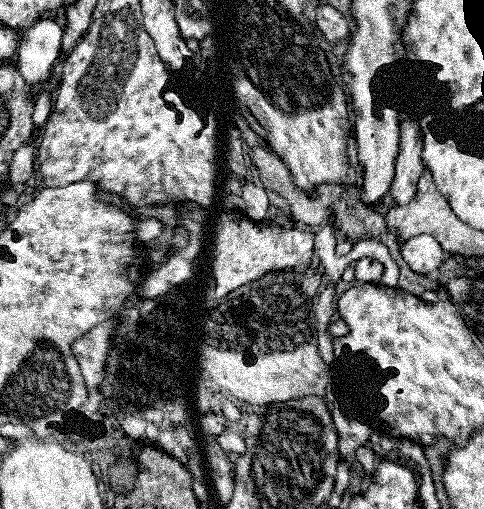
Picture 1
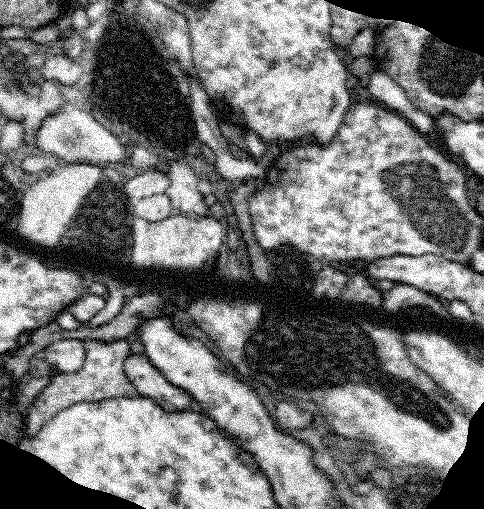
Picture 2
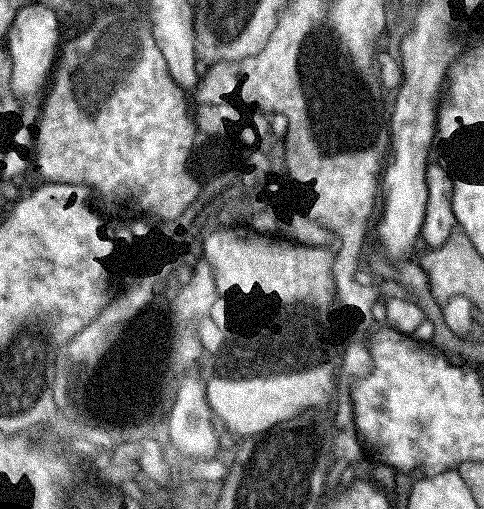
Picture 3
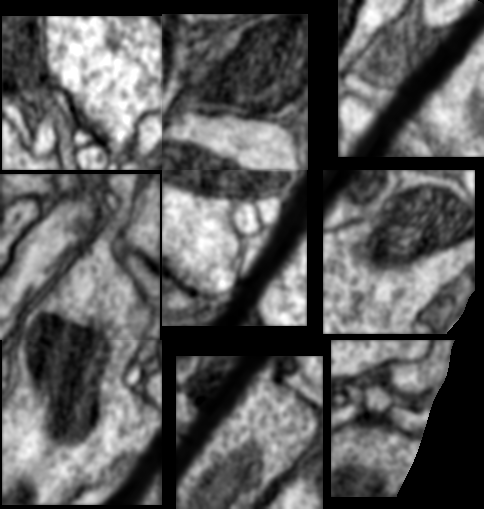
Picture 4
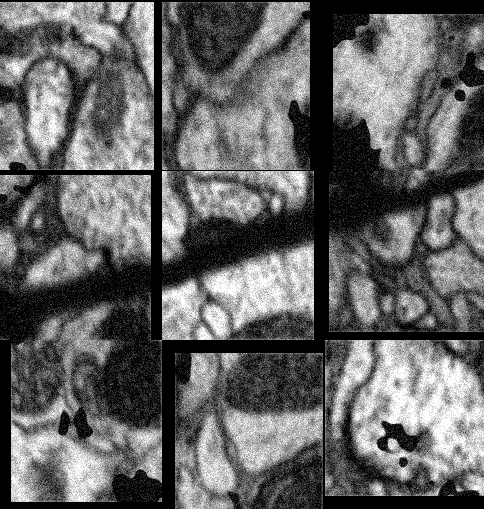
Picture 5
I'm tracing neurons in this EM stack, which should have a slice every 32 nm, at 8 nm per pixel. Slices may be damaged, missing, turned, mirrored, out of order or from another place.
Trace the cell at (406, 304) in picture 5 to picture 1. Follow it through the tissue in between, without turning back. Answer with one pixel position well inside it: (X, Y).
(367, 271)

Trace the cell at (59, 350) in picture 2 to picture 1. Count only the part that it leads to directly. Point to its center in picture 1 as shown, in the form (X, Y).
(422, 252)

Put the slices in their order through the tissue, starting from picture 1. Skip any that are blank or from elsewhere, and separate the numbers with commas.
1, 2, 3, 4, 5

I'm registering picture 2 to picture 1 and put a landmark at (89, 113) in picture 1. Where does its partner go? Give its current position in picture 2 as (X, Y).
(397, 164)

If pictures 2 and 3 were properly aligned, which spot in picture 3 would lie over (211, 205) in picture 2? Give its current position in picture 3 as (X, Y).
(195, 259)

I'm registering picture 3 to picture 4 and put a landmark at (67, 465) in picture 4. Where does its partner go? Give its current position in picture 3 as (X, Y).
(306, 13)

